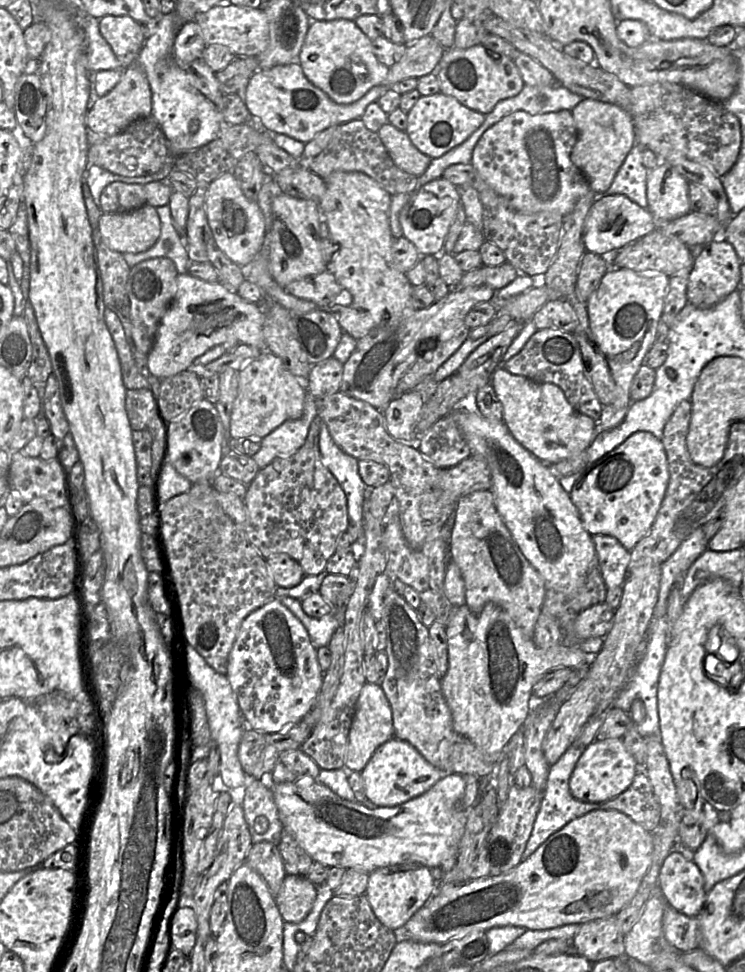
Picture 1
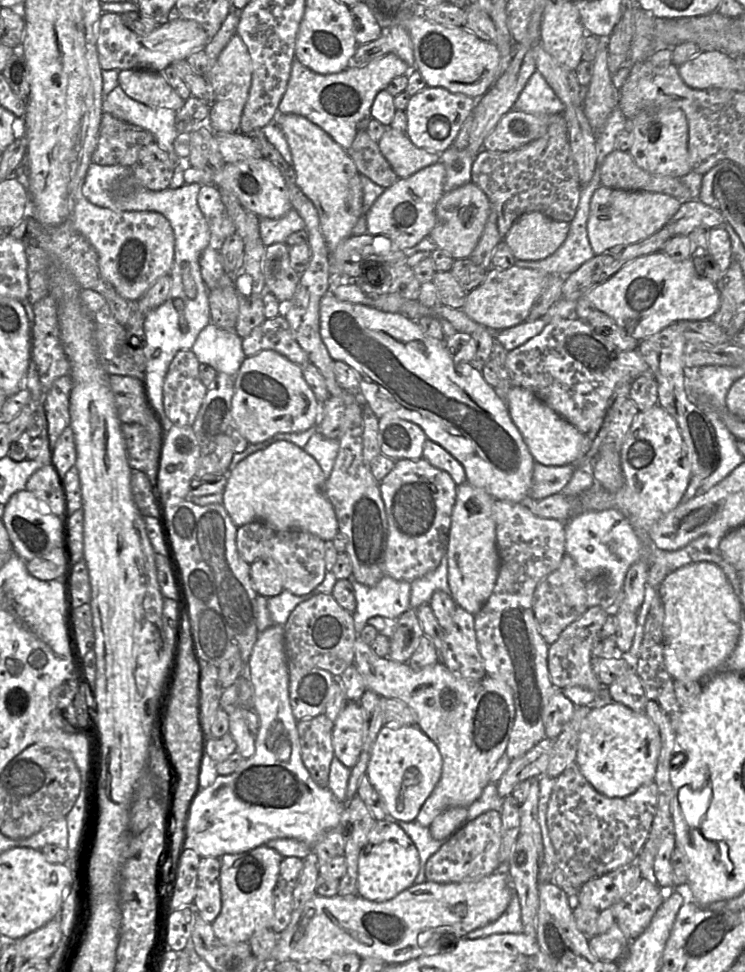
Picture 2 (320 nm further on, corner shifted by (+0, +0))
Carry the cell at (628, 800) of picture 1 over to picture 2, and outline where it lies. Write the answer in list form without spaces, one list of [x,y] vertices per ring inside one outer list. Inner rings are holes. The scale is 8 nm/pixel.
[[[575,762],[571,763],[562,774],[556,779],[556,783],[552,790],[552,795],[548,804],[547,810],[547,826],[549,830],[549,835],[552,840],[555,852],[556,852],[556,862],[557,867],[553,874],[552,882],[557,886],[561,887],[563,890],[567,892],[570,896],[574,893],[578,893],[579,888],[588,880],[611,872],[622,865],[625,865],[631,862],[634,858],[636,858],[641,852],[652,827],[653,820],[656,815],[658,804],[658,786],[656,782],[652,781],[648,784],[645,784],[638,788],[634,793],[626,796],[626,797],[607,797],[600,792],[598,792],[583,776],[581,773],[578,764]]]

